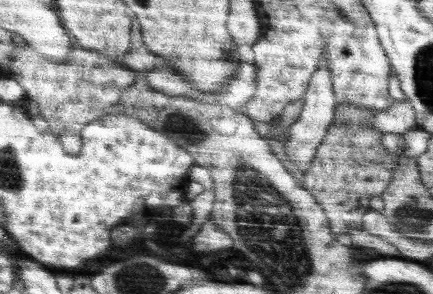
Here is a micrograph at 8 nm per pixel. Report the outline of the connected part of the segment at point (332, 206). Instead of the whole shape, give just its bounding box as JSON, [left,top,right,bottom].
[301,102,399,242]

